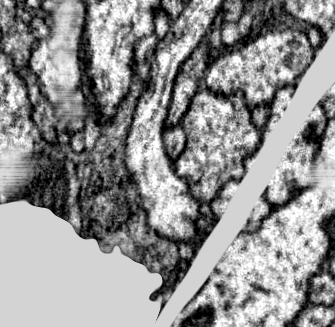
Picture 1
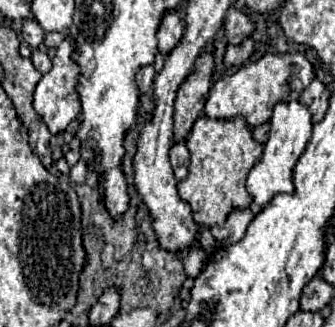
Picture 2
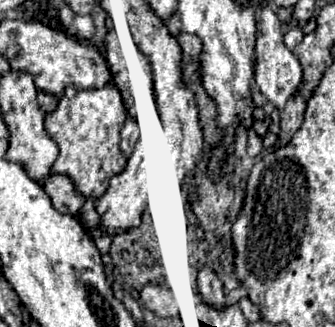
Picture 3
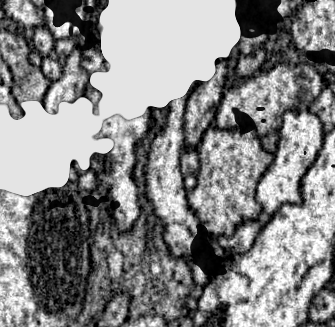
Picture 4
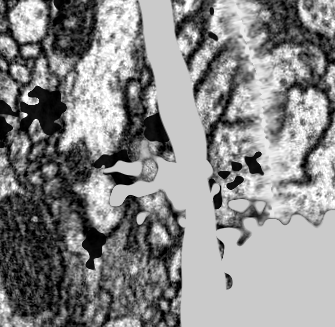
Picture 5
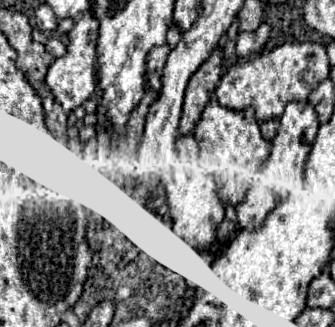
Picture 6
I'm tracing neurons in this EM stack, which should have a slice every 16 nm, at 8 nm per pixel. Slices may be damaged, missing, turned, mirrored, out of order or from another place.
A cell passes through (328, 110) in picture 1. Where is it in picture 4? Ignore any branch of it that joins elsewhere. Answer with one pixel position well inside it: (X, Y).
(328, 107)

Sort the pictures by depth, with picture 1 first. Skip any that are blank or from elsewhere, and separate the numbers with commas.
1, 6, 3, 2, 4, 5

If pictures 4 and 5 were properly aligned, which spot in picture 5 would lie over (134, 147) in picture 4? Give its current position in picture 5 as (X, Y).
(110, 148)

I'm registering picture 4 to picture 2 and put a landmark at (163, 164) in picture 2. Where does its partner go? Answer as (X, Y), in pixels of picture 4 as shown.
(172, 173)

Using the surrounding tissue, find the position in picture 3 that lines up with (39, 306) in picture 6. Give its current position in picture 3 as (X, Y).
(273, 283)

